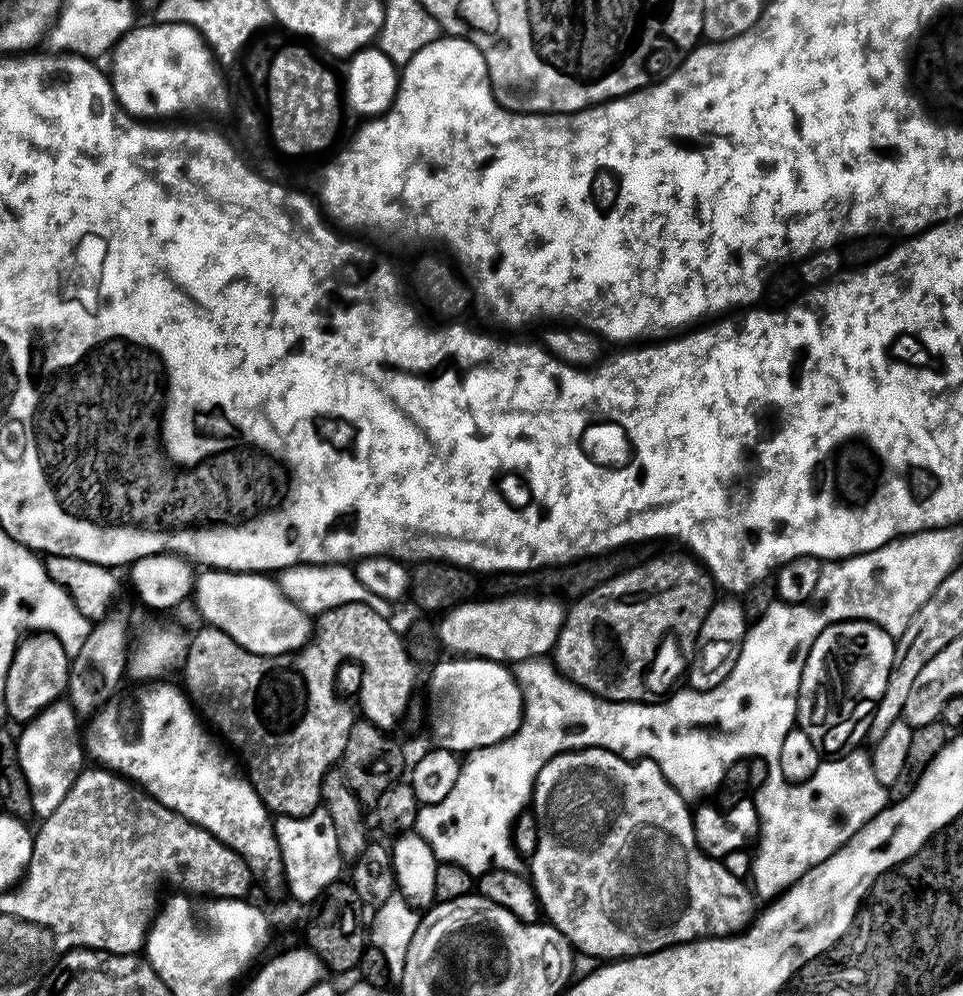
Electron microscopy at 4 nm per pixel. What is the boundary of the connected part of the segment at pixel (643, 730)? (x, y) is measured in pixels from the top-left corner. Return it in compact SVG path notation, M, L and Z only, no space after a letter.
M548 658L522 661L515 665L514 675L524 690L524 723L520 731L497 748L471 753L463 761L458 782L446 800L440 805L421 807L416 819L415 831L433 848L440 862L460 867L476 878L493 869L525 871L525 861L524 864L520 861L512 845L512 827L524 807L533 803L536 779L553 758L586 748L601 748L633 762L650 760L665 776L672 772L672 756L680 756L680 752L668 752L668 744L676 744L676 740L668 740L672 736L668 732L672 728L672 716L668 712L680 712L680 716L692 712L692 720L680 720L676 716L676 728L680 724L692 724L692 736L700 736L700 724L706 724L704 692L677 691L666 702L654 704L612 704L591 696L561 676Z

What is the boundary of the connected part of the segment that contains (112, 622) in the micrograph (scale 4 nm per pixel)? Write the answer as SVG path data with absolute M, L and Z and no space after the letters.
M114 616L97 623L82 652L71 661L66 696L79 719L90 720L103 711L106 702L119 688L123 676L125 678L128 670L128 632L125 628L125 624Z

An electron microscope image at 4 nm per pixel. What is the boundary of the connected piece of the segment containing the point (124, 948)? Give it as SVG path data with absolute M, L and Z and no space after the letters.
M84 770L74 787L67 794L62 806L58 808L52 817L45 819L40 824L40 832L35 833L34 854L32 861L20 881L19 887L24 890L24 900L16 904L20 912L88 912L88 949L89 952L99 952L110 956L134 956L141 951L147 939L147 933L154 912L152 908L152 892L148 887L155 880L165 880L168 884L173 884L174 889L184 894L196 896L212 896L213 901L217 900L244 900L247 892L251 890L254 877L248 861L243 860L233 848L228 848L216 836L211 836L204 828L199 828L197 824L192 824L186 818L182 818L174 810L162 806L157 800L152 799L143 788L135 785L130 780L125 780L123 776L107 770L96 770L100 772L89 772Z

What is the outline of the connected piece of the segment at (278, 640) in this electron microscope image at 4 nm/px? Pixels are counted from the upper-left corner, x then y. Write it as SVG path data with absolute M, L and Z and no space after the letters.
M204 572L200 576L199 573L194 580L194 600L196 596L203 623L234 638L238 646L256 656L279 658L308 648L314 636L314 624L309 614L283 593L275 579L264 574L255 575Z

